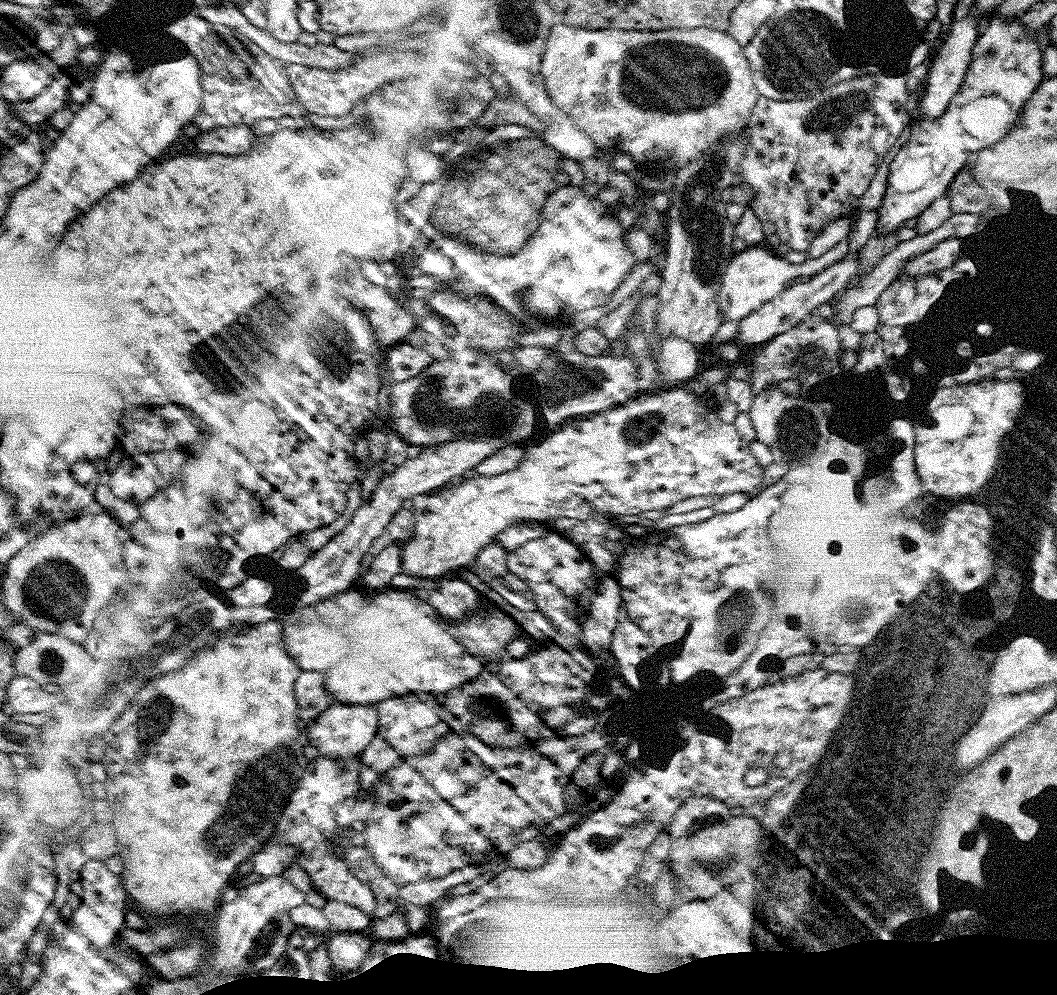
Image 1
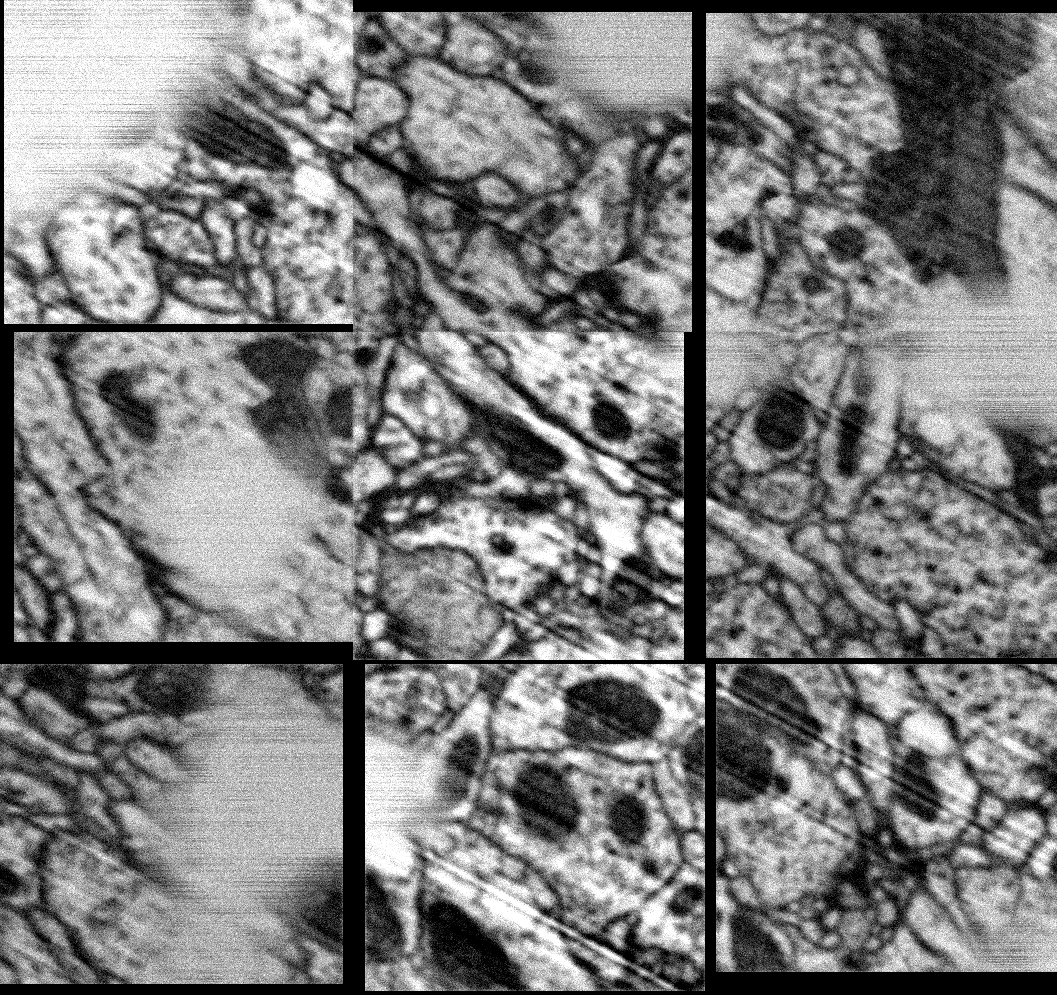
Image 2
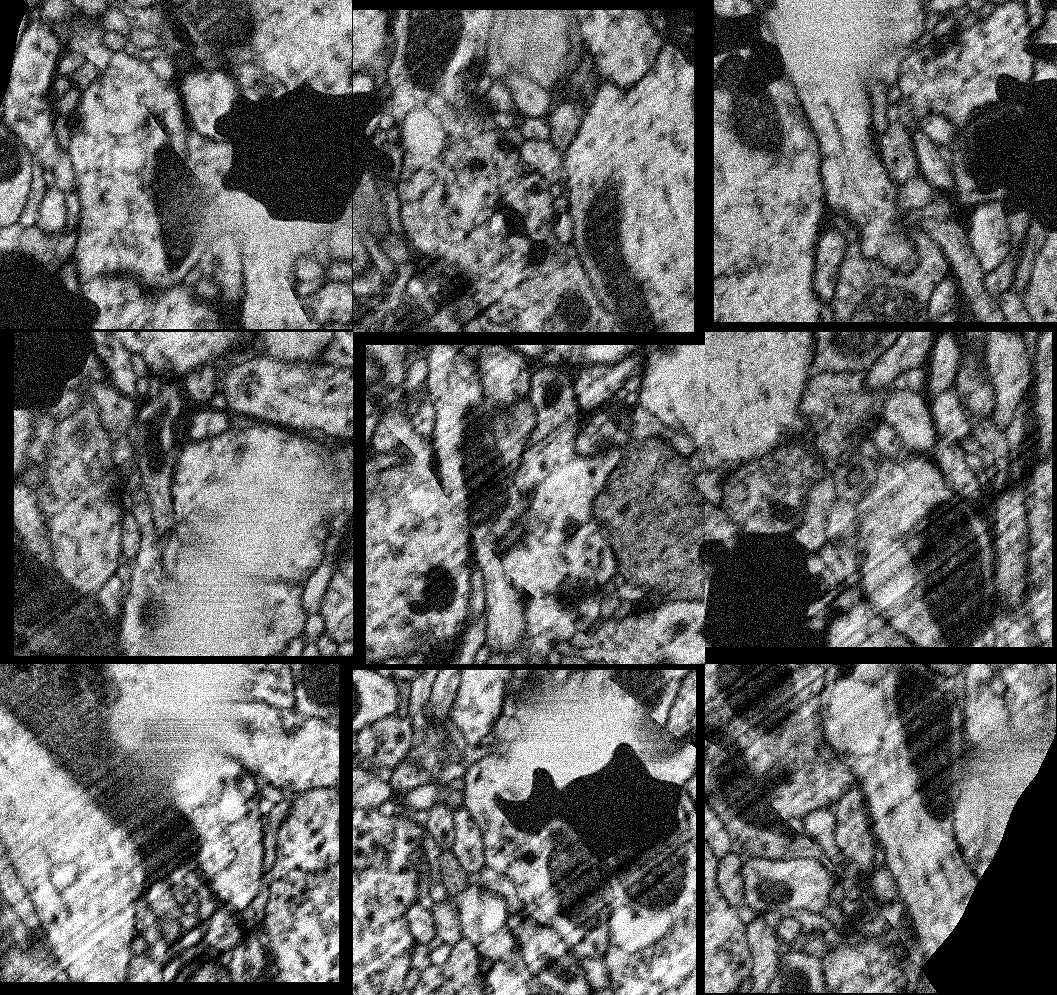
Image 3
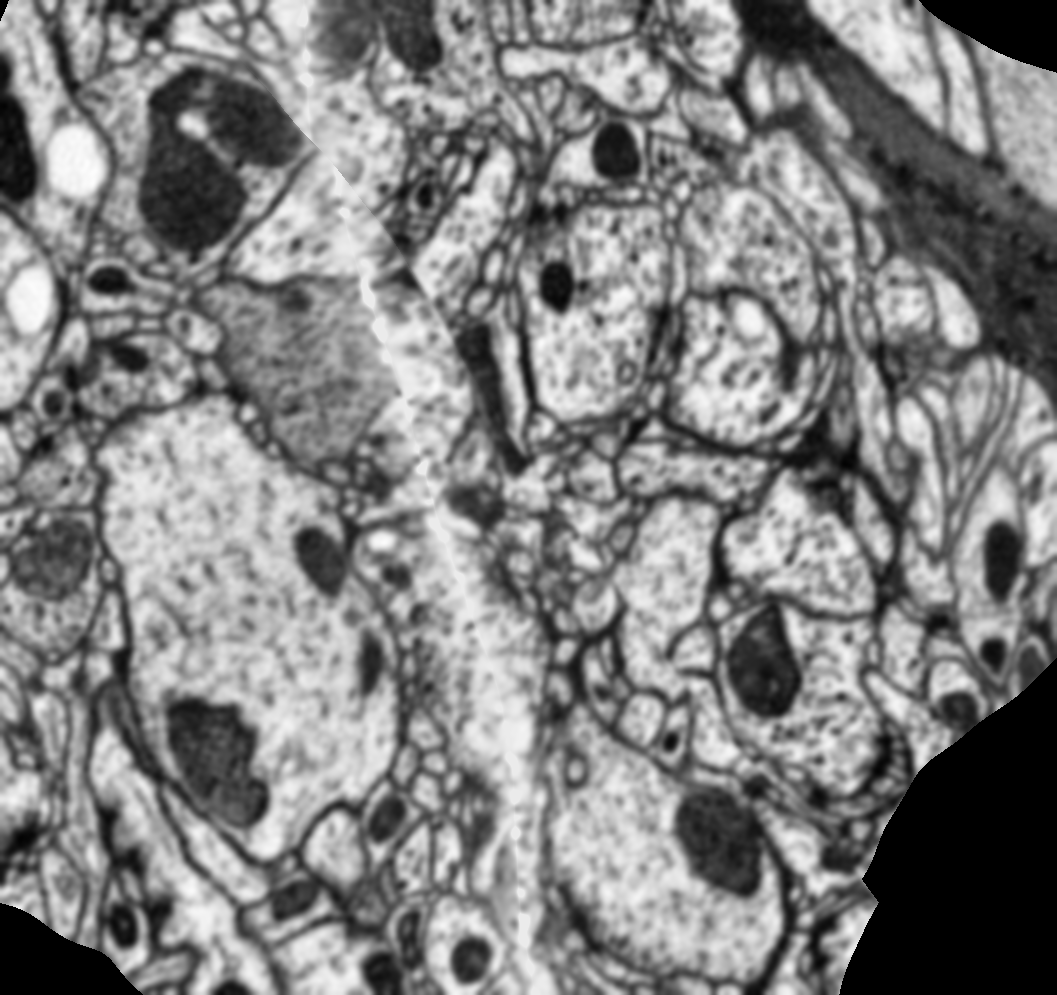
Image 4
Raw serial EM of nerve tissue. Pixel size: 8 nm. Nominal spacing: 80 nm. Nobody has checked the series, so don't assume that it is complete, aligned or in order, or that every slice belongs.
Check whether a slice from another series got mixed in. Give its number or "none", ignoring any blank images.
none

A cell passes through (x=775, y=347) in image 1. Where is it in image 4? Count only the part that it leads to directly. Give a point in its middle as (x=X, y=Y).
(x=574, y=115)

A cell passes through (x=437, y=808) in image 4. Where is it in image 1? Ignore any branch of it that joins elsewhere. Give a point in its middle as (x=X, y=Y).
(x=162, y=514)

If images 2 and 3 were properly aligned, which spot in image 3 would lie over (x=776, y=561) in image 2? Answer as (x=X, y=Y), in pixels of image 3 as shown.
(x=443, y=776)

